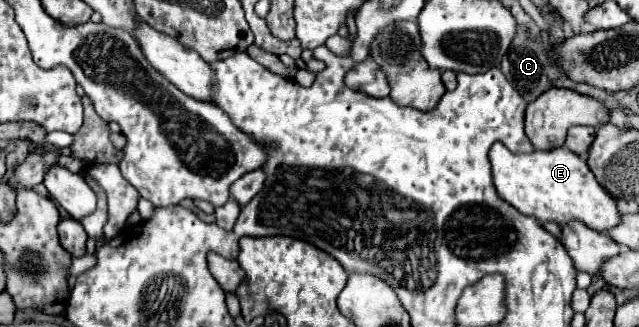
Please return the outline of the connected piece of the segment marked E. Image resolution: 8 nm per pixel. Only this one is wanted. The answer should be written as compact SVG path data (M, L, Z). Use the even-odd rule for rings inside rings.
M494 143L490 149L492 177L496 193L520 213L544 221L556 221L564 225L572 219L586 223L596 231L606 231L616 227L620 213L616 209L616 199L608 195L586 161L566 147L556 147L550 151L532 151L532 153L512 153L502 143Z

